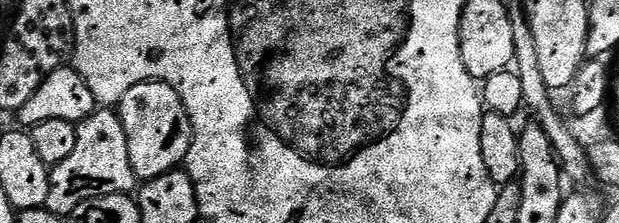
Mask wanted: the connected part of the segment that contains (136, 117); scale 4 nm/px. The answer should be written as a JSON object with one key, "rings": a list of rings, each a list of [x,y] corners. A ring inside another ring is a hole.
{"rings":[[[157,80],[142,82],[120,99],[120,121],[126,130],[126,142],[130,150],[130,166],[137,181],[153,180],[167,172],[175,172],[188,159],[192,145],[192,123],[182,98],[168,84]]]}

